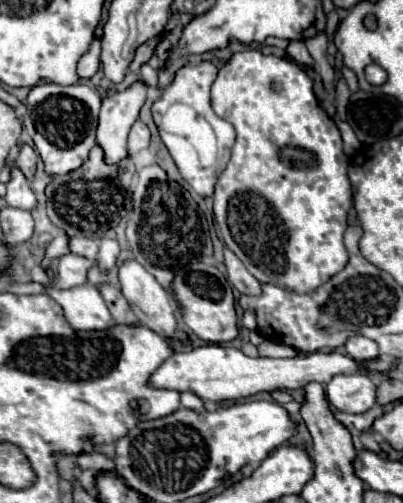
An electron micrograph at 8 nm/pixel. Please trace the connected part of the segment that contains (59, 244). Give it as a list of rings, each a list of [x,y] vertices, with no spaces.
[[[60,235],[60,237],[56,237],[56,239],[50,243],[50,247],[46,249],[42,267],[48,269],[54,259],[58,259],[58,257],[62,257],[62,255],[66,255],[66,253],[68,253],[68,237],[66,237],[66,235]]]

